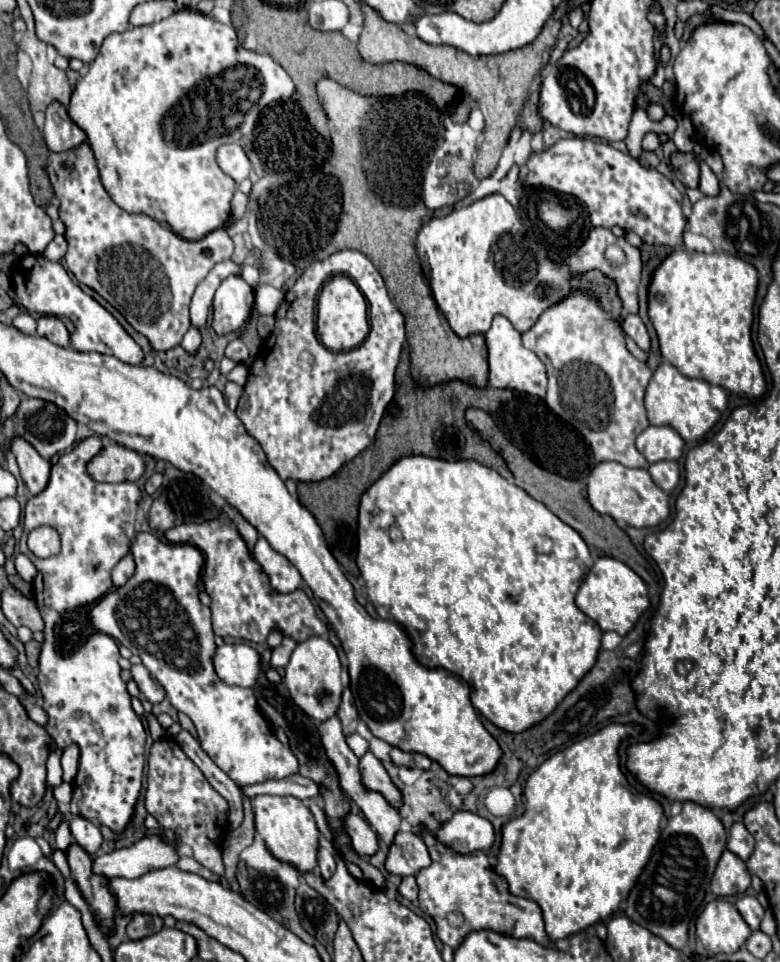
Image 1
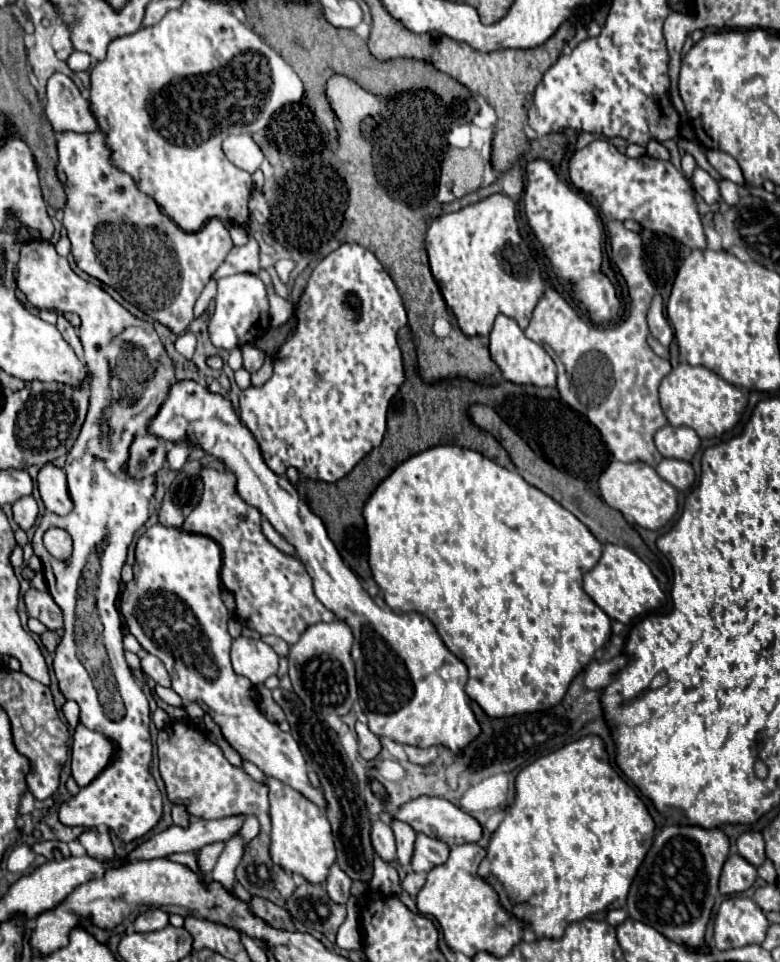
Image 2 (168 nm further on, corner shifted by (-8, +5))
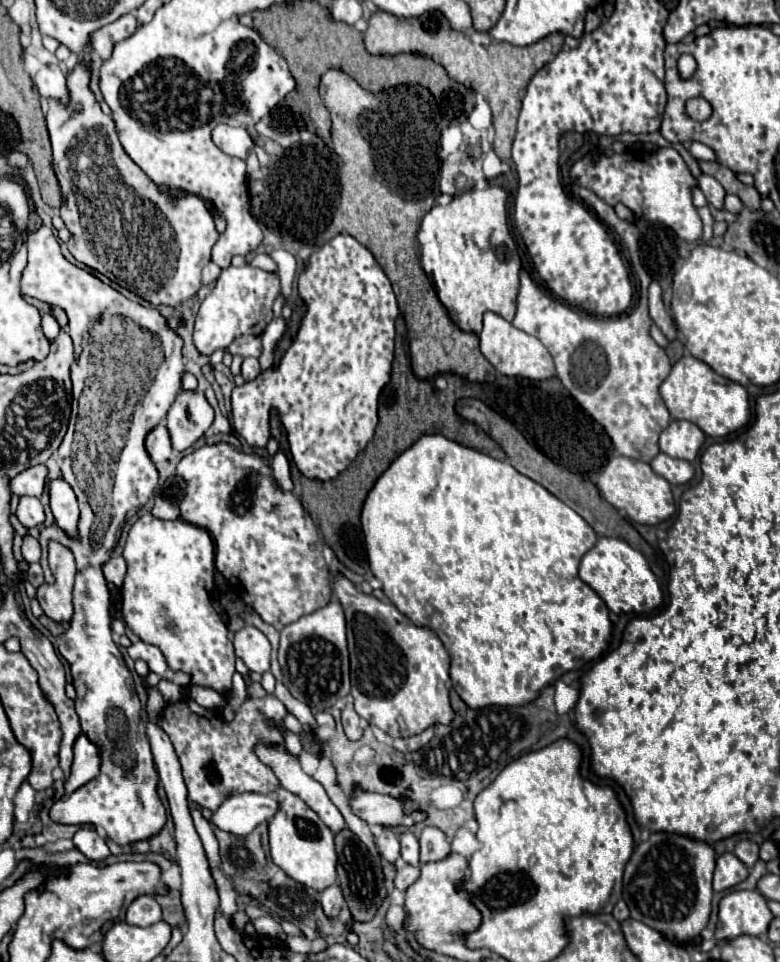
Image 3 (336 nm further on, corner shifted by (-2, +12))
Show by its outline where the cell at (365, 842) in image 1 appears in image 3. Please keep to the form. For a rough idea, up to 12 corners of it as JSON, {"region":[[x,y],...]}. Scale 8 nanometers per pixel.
{"region":[[390,828],[376,836],[380,856],[388,862],[400,858],[398,836]]}

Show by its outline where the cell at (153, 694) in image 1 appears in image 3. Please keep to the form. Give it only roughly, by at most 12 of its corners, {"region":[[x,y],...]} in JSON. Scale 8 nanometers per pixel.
{"region":[[136,642],[128,646],[132,660],[144,660],[164,676],[168,664],[158,646]]}

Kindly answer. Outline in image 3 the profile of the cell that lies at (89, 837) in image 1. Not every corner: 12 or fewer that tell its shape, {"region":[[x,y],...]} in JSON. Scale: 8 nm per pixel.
{"region":[[80,828],[74,834],[74,846],[94,862],[106,860],[110,850],[106,842]]}

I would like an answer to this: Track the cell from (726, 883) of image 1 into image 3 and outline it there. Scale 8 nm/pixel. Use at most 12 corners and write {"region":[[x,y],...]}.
{"region":[[734,856],[716,860],[714,890],[722,892],[748,876],[748,868]]}

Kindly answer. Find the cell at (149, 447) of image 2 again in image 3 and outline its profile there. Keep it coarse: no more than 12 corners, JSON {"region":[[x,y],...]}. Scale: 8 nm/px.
{"region":[[158,424],[146,438],[146,450],[158,464],[172,456],[166,424]]}

